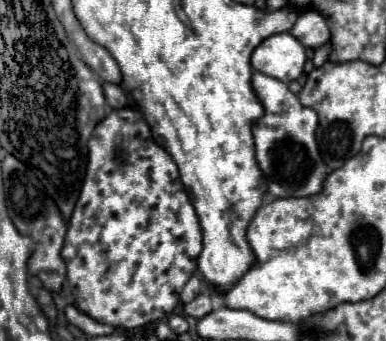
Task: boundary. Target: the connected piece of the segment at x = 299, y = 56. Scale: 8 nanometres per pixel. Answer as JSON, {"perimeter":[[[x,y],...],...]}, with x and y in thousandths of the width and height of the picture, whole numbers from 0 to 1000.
{"perimeter":[[[749,94],[707,100],[687,111],[650,164],[650,194],[666,211],[707,223],[738,246],[769,235],[785,217],[795,152],[780,123]]]}

